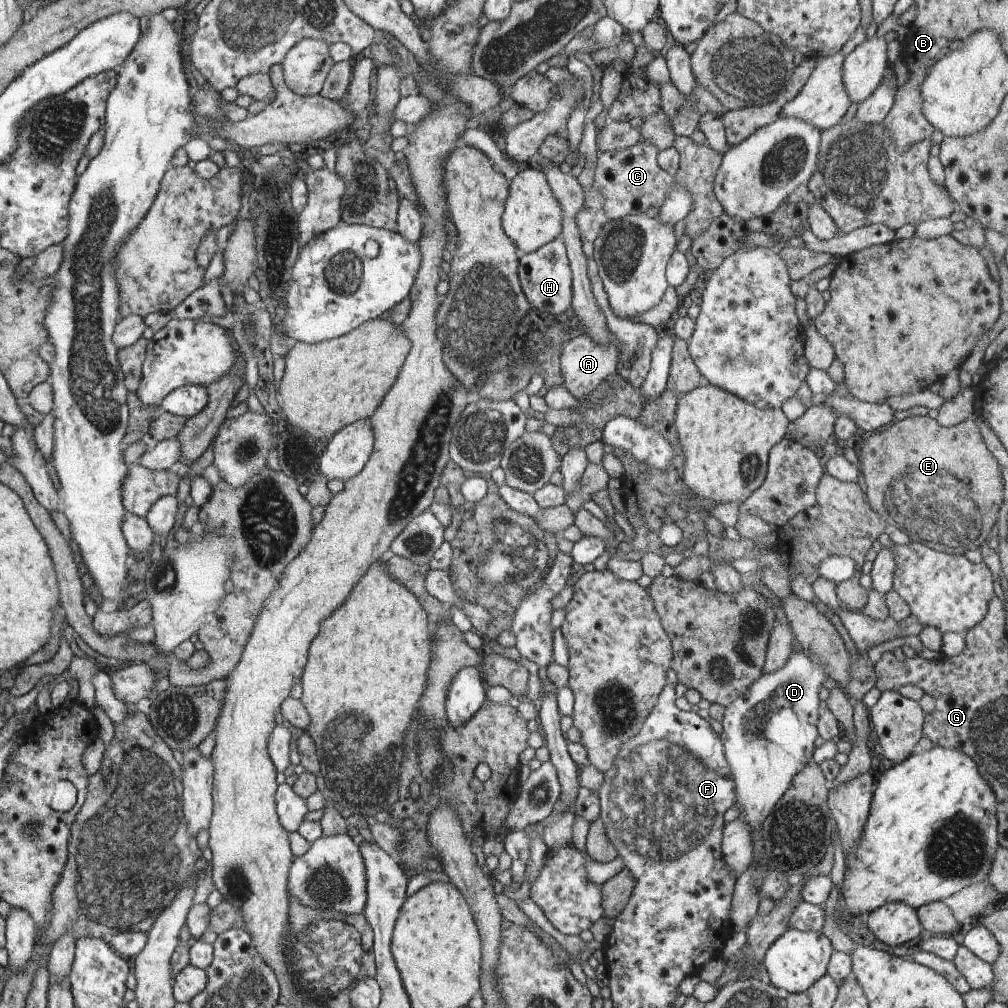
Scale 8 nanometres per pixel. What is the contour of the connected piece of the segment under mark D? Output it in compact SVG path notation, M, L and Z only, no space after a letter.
M800 649L782 669L764 673L724 710L719 737L735 784L734 806L740 810L738 818L752 831L752 842L762 820L774 810L796 774L813 759L814 740L819 735L818 693L827 676L822 664Z

